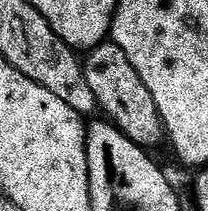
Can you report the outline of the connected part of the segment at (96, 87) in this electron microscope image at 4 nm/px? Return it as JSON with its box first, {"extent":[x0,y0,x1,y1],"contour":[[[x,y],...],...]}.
{"extent":[82,42,165,149],"contour":[[[104,42],[90,49],[86,56],[82,61],[85,82],[89,82],[89,90],[93,90],[102,115],[118,126],[134,144],[154,149],[154,144],[165,136],[163,119],[157,110],[157,102],[153,102],[153,94],[149,94],[145,82],[141,82],[141,74],[133,70],[133,62],[129,62],[125,50],[114,42]]]}

